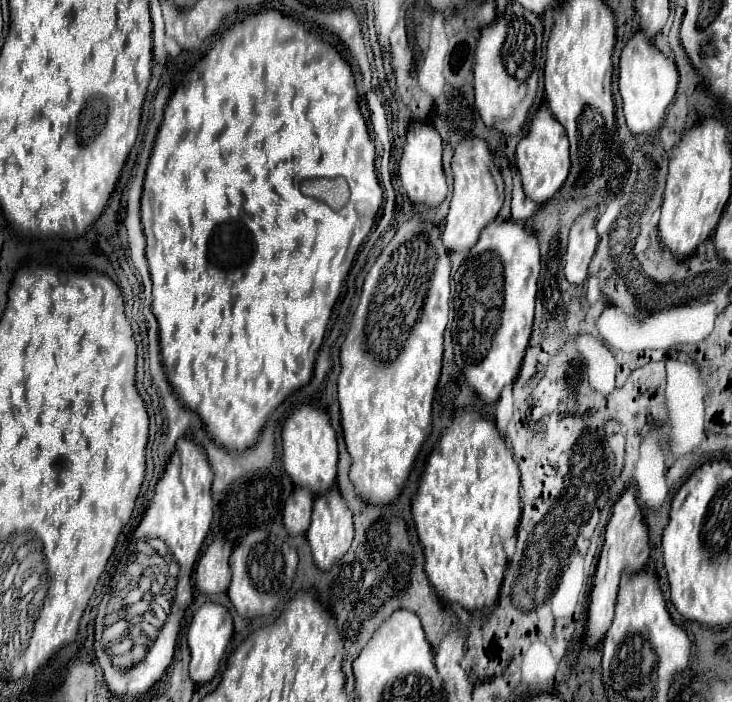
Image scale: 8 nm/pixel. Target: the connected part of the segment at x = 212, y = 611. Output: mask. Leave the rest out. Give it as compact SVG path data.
M204 603L192 617L190 629L188 629L188 647L190 647L190 677L194 683L202 685L214 679L218 665L226 653L226 647L232 639L232 617L226 607L218 603Z

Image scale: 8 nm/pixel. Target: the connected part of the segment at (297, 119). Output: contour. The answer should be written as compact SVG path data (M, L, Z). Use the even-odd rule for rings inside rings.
M262 11L262 13L256 13L256 15L248 15L244 21L238 21L234 23L228 31L222 33L222 37L210 47L210 51L200 59L200 63L192 69L190 73L190 83L188 87L178 87L174 91L174 95L170 97L168 105L166 105L166 111L164 111L164 119L162 119L162 125L158 129L158 135L156 135L156 141L154 141L154 147L152 147L152 155L150 155L150 161L148 161L148 169L146 169L146 179L144 179L144 191L142 191L142 201L140 201L140 213L142 213L142 225L144 225L144 235L146 235L146 257L148 257L148 265L150 265L150 275L152 275L152 295L154 295L154 301L152 301L152 313L156 315L158 319L158 327L160 327L160 347L162 347L162 361L164 361L164 367L166 367L166 377L170 381L170 385L174 387L174 391L178 393L178 397L184 401L184 405L188 409L192 409L194 413L200 415L208 435L218 443L222 445L224 449L228 451L244 451L246 447L254 445L254 441L258 439L260 435L260 429L264 427L268 415L296 389L300 389L302 385L306 385L312 377L312 371L314 371L314 359L316 359L316 353L322 345L322 339L324 339L324 331L326 331L326 325L328 325L328 319L330 319L330 313L332 313L332 307L340 295L340 287L350 271L350 265L356 257L356 251L360 249L364 237L370 233L372 225L374 225L374 219L376 219L376 213L382 205L382 189L378 185L378 179L376 179L376 171L374 171L374 143L370 141L368 137L368 129L366 129L366 123L364 123L364 117L362 117L362 111L360 111L360 105L358 105L358 93L356 93L356 85L354 85L354 73L350 69L350 65L346 63L346 59L332 47L332 45L326 45L320 37L308 33L298 21L294 19L288 19L284 17L282 13L278 11ZM336 177L344 177L350 185L350 201L346 203L346 207L342 207L342 211L346 211L346 219L344 221L334 221L334 211L328 207L328 205L322 205L320 201L316 199L310 199L310 197L304 197L300 193L300 183L304 179L336 179Z

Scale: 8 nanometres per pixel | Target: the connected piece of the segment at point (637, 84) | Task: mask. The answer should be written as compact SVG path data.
M642 33L632 35L620 53L618 91L624 101L626 125L634 135L652 135L662 127L666 107L672 103L678 85L676 65Z

